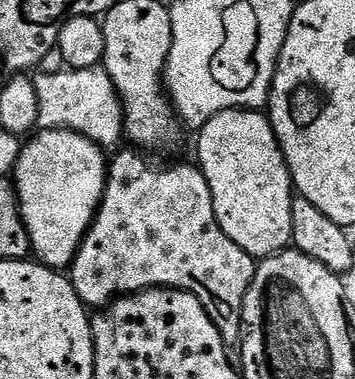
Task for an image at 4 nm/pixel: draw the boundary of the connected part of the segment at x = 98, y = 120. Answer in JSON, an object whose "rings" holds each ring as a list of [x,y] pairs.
{"rings":[[[61,68],[58,74],[40,74],[36,75],[35,85],[38,100],[37,126],[41,130],[73,130],[102,148],[116,147],[116,142],[122,141],[121,99],[117,97],[113,82],[106,76],[104,69]]]}

